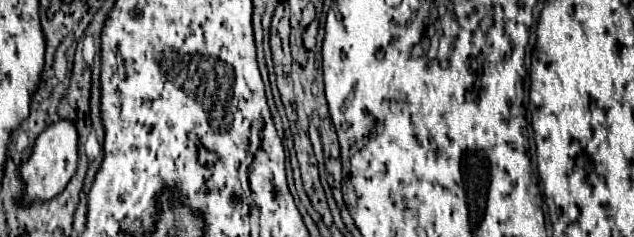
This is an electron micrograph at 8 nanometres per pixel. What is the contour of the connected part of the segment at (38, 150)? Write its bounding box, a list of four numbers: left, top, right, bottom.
[20,121,78,205]

